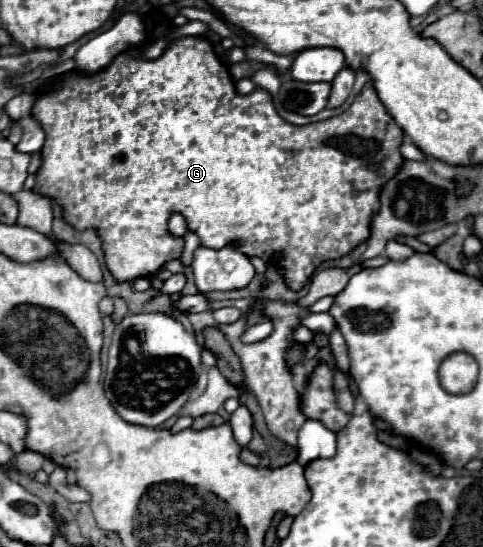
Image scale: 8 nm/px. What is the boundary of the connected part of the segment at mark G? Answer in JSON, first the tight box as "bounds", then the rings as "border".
{"bounds":[32,36,402,292],"border":[[[190,36],[170,40],[168,46],[164,48],[162,56],[158,56],[156,60],[144,58],[142,46],[138,46],[138,48],[120,52],[110,62],[110,66],[106,66],[94,74],[84,74],[84,72],[74,70],[74,72],[58,76],[44,92],[36,92],[34,106],[32,106],[32,118],[42,126],[44,134],[46,134],[42,166],[36,172],[36,186],[32,188],[32,192],[46,196],[52,202],[56,202],[58,206],[62,206],[62,218],[68,220],[68,224],[72,224],[72,228],[76,228],[76,230],[96,228],[96,232],[100,232],[100,240],[104,240],[104,260],[106,260],[106,266],[116,282],[134,280],[140,276],[152,276],[166,262],[180,258],[184,248],[184,239],[176,238],[167,231],[168,218],[174,212],[178,212],[186,218],[190,232],[194,232],[200,238],[202,246],[220,248],[220,246],[226,246],[230,240],[240,240],[242,250],[248,256],[258,256],[266,262],[270,262],[274,256],[282,258],[278,262],[278,266],[284,268],[286,286],[290,290],[298,292],[298,288],[304,286],[312,278],[312,272],[316,272],[320,262],[340,258],[340,256],[348,254],[352,248],[356,248],[360,242],[368,240],[372,218],[380,208],[378,192],[402,164],[402,156],[398,150],[400,142],[402,142],[402,130],[392,120],[392,116],[386,112],[384,104],[378,100],[370,82],[356,96],[354,104],[340,116],[334,116],[334,118],[328,118],[322,122],[314,122],[314,124],[306,124],[306,126],[292,126],[276,114],[276,110],[272,106],[272,98],[266,90],[256,88],[248,96],[238,94],[230,80],[228,68],[218,60],[212,44],[206,38],[190,38]]]}

